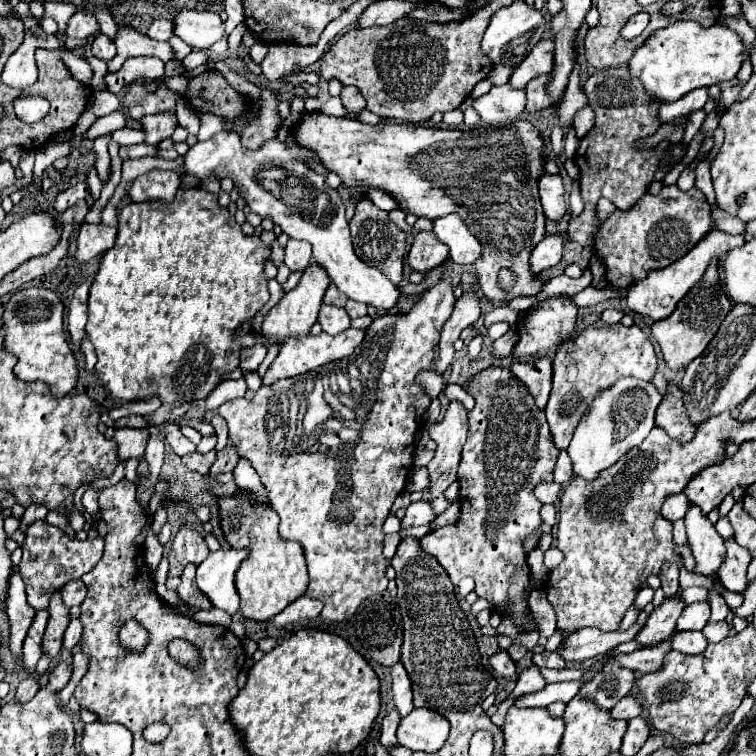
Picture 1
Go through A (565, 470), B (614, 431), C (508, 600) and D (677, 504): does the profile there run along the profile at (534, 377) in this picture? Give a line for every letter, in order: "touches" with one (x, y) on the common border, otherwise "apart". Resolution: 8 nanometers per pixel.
A: apart
B: apart
C: touches (527, 390)
D: apart

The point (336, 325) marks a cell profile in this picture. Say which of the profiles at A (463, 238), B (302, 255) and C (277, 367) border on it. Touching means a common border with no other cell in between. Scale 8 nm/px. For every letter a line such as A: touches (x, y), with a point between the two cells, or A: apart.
A: apart
B: apart
C: touches (336, 333)

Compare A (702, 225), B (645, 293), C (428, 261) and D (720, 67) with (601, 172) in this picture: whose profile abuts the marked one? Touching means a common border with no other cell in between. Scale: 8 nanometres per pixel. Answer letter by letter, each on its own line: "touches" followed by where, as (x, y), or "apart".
A: touches (633, 204)
B: apart
C: apart
D: touches (641, 85)

